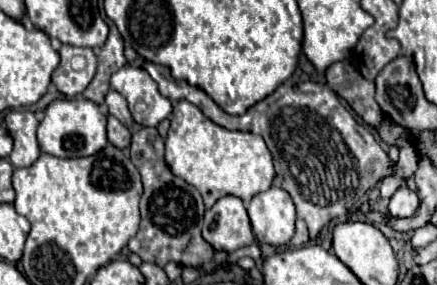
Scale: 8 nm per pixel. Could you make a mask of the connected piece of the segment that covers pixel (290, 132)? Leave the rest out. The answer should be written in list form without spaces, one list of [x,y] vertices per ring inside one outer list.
[[[147,63],[145,71],[149,71],[149,75],[157,81],[163,97],[171,101],[187,99],[217,125],[225,129],[251,131],[265,139],[273,155],[275,171],[281,177],[281,187],[297,205],[297,217],[307,223],[311,239],[317,239],[319,231],[323,229],[321,225],[347,217],[349,209],[369,189],[373,189],[377,181],[391,173],[389,155],[381,149],[369,129],[353,119],[353,115],[343,107],[339,95],[325,83],[283,83],[269,97],[253,105],[245,115],[231,117],[221,107],[217,107],[205,91],[191,87],[185,81],[173,79],[167,67]]]

